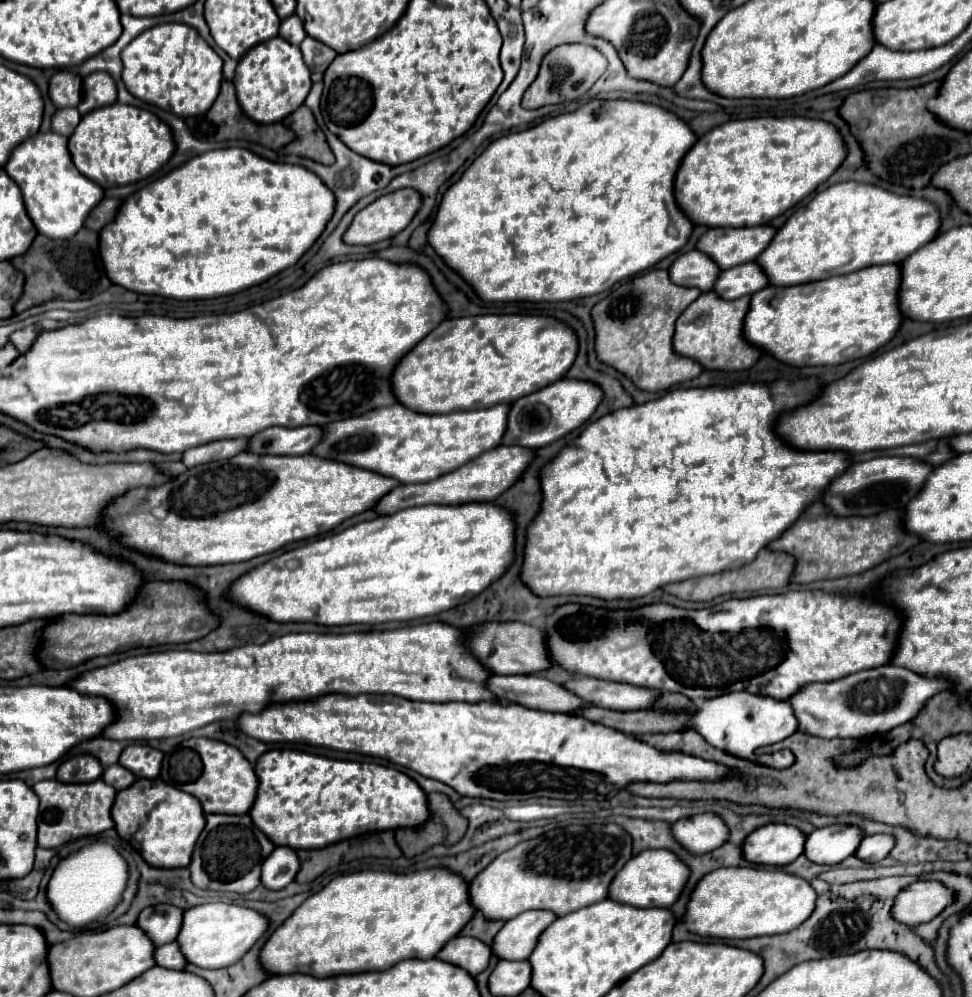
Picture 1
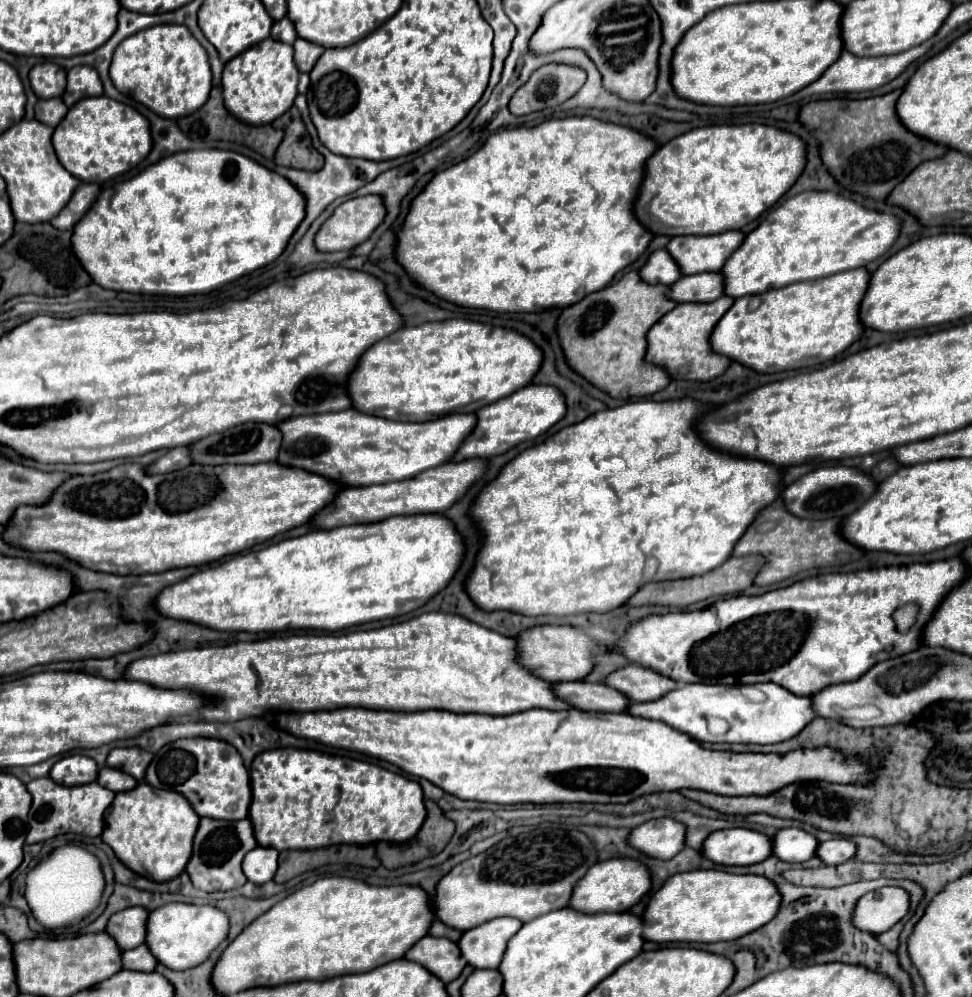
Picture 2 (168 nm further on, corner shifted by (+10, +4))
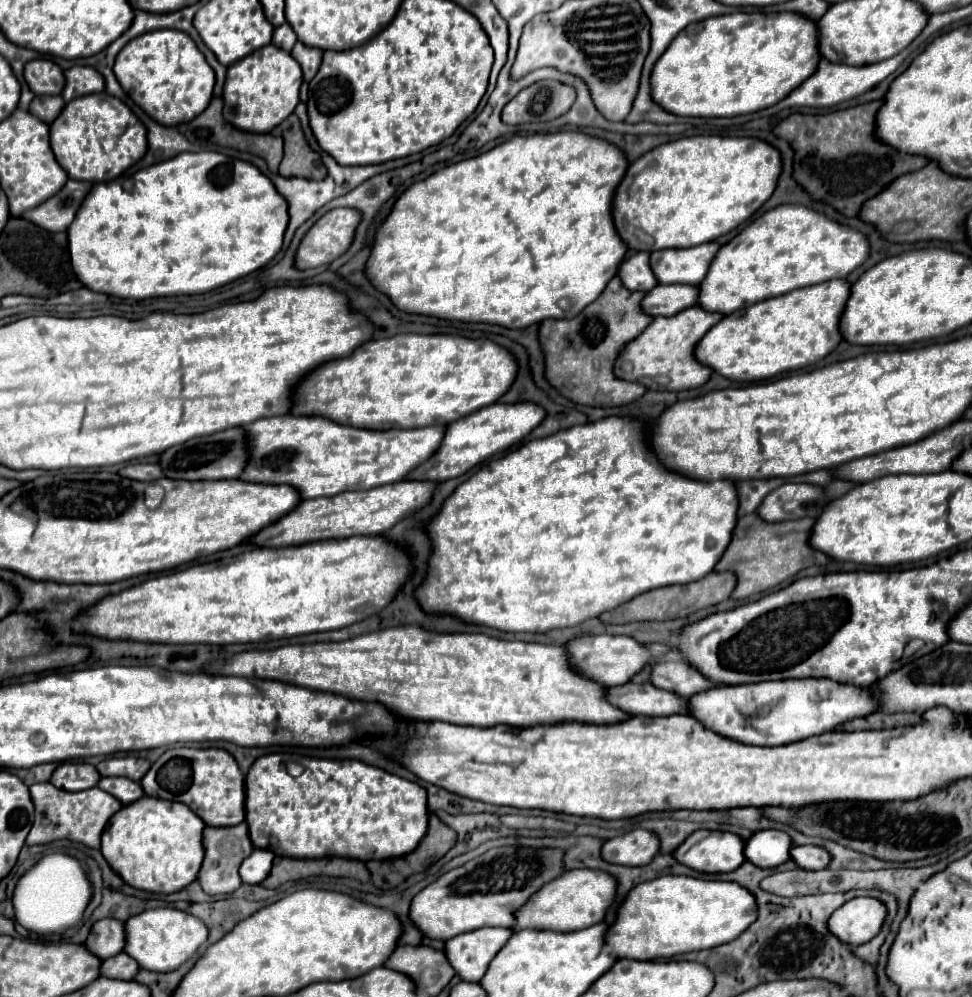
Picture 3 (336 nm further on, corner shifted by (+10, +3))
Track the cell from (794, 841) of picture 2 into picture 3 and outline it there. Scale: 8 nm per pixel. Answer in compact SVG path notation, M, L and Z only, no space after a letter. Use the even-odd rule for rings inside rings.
M764 829L746 839L744 857L746 861L756 863L756 867L772 869L790 859L790 847L790 837L784 831Z

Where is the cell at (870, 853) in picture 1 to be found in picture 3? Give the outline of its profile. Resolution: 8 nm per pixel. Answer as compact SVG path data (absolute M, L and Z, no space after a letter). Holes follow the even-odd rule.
M802 845L802 847L792 847L790 849L790 859L800 867L808 871L818 871L824 869L830 863L830 855L816 845Z

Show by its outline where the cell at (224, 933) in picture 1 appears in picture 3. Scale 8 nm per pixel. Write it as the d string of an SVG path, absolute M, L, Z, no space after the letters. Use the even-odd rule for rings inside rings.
M166 907L148 909L138 915L132 915L124 923L124 927L128 931L128 947L124 947L124 951L128 951L132 959L140 963L142 969L158 971L158 973L174 971L176 967L180 967L196 953L198 945L202 945L208 937L208 929L198 917L176 909L166 909Z

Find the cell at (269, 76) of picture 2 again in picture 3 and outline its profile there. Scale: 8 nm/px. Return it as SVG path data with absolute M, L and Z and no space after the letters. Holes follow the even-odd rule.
M266 45L228 67L224 83L224 119L240 131L270 133L298 105L302 71L296 59L280 47Z

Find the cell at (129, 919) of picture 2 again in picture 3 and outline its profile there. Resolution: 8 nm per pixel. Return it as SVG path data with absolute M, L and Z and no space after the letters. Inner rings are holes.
M102 919L92 925L84 945L88 945L92 955L100 955L100 959L108 959L124 949L124 941L126 941L124 923L116 919Z

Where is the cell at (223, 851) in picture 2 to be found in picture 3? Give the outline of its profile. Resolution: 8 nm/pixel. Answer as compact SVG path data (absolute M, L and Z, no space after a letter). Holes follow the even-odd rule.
M246 823L234 825L234 827L206 827L204 829L204 849L206 849L206 857L198 875L198 881L202 885L202 889L208 895L222 895L222 893L232 893L236 891L242 881L238 875L238 867L240 863L252 853L252 843L246 831Z

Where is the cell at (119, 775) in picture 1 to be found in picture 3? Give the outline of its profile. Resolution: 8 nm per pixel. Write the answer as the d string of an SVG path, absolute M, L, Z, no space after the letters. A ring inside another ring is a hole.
M102 777L98 783L100 789L108 791L112 797L116 797L122 805L134 803L136 799L144 797L144 791L140 787L140 783L130 781L126 777Z

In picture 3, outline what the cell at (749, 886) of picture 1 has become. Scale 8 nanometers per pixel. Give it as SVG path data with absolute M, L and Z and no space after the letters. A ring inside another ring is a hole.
M664 875L628 891L616 919L604 935L604 949L614 959L656 961L674 955L712 949L736 939L758 917L756 899L738 883L704 881L682 875Z

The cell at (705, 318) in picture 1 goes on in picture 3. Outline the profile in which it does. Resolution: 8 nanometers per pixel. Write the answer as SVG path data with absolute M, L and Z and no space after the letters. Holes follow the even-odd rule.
M688 307L672 317L656 317L636 339L632 339L614 363L614 373L618 379L636 381L652 391L682 391L694 389L708 381L712 369L700 365L694 359L694 345L704 337L704 333L716 325L724 315L708 313L700 307Z

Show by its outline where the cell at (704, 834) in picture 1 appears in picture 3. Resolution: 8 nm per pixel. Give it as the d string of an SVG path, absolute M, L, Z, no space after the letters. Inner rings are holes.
M634 829L630 833L624 833L622 837L614 837L604 841L604 847L600 855L604 855L604 861L614 865L628 865L628 867L640 867L648 865L654 855L658 853L658 837L646 829Z

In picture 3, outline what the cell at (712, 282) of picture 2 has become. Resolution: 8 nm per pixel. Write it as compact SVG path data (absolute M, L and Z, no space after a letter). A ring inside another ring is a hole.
M656 285L642 299L642 309L650 317L670 317L682 309L696 305L698 287L694 285Z

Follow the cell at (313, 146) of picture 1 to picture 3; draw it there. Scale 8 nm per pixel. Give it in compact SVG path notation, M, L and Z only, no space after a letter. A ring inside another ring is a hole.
M290 115L288 127L282 133L284 137L284 159L280 163L280 175L284 177L304 177L320 181L326 175L326 167L320 161L320 155L314 153L302 133L300 121L296 115Z

